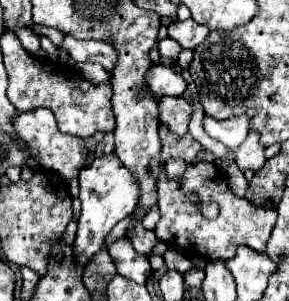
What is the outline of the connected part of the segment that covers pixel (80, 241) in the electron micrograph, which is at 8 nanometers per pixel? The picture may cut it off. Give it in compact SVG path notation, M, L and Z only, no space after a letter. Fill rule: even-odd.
M114 152L102 158L94 158L92 164L80 170L80 200L82 212L78 218L78 234L74 240L74 258L86 264L102 246L110 230L126 216L130 216L138 204L138 178L130 172Z

